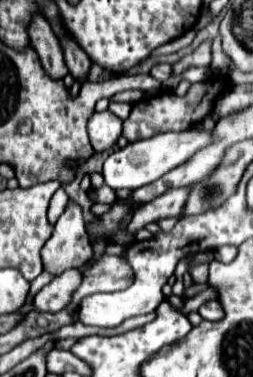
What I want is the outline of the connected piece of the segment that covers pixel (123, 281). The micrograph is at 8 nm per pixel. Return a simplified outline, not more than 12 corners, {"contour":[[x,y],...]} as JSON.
{"contour":[[104,255],[82,269],[74,303],[98,291],[134,283],[124,255]]}

